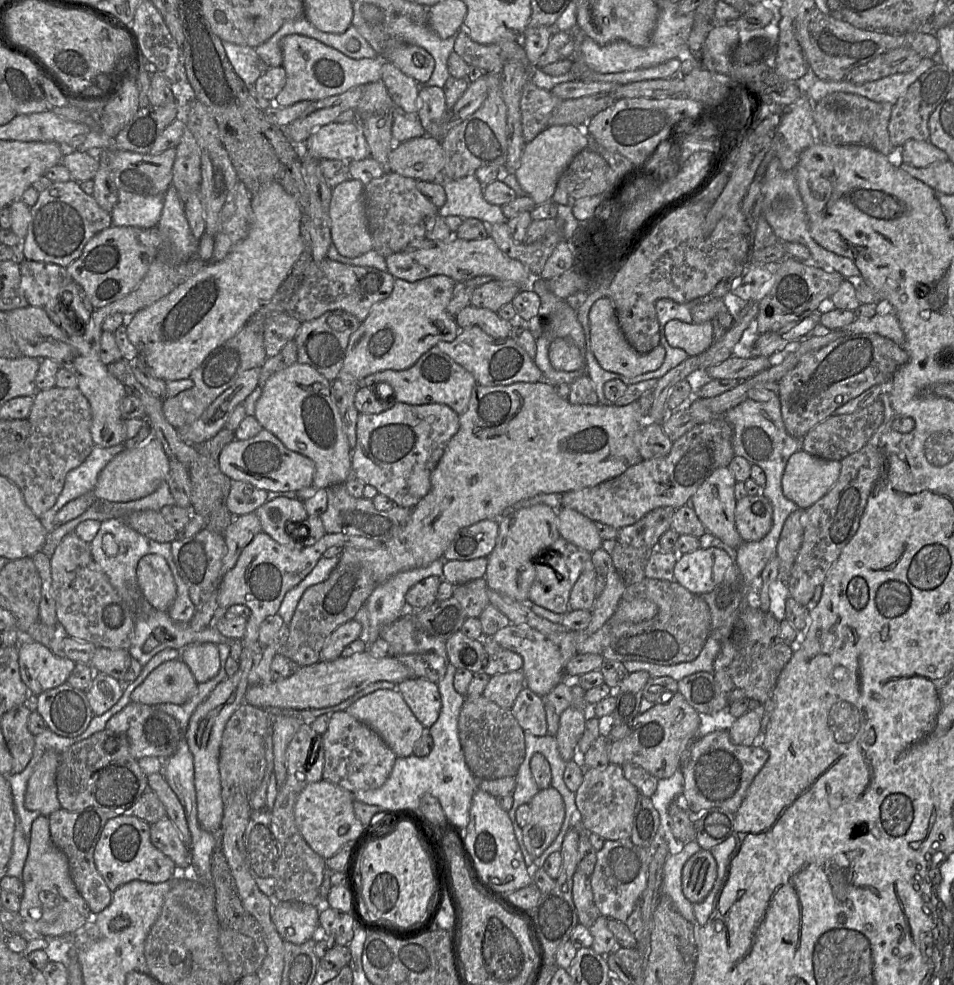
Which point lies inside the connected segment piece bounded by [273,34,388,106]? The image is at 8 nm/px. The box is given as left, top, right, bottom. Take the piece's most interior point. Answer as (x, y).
(314, 71)

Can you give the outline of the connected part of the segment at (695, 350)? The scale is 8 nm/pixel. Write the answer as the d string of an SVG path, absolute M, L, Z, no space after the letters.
M671 320L665 325L665 336L674 348L684 350L689 356L697 356L714 342L711 321L700 324Z

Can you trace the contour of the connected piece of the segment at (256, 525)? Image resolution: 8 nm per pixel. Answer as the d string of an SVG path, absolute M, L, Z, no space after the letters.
M255 512L234 516L233 522L223 535L226 543L226 554L221 567L222 579L235 566L244 548L260 532L262 532L262 526Z

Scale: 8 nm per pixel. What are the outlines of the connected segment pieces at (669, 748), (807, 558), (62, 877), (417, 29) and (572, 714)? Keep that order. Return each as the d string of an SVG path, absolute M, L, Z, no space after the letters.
M677 692L669 699L666 703L655 703L653 707L651 707L648 711L646 711L643 714L639 714L636 716L633 721L630 723L630 733L624 737L621 740L613 741L609 745L609 762L610 764L616 764L622 766L625 763L634 763L640 767L642 767L644 770L646 770L651 775L655 776L658 780L660 779L667 779L670 778L678 769L680 769L680 759L682 753L685 751L686 748L688 748L693 743L693 741L699 737L698 732L699 728L702 722L702 716L705 716L706 714L699 714L691 705L689 705L685 699L685 697L680 693Z
M866 445L841 461L841 471L833 487L817 502L803 511L803 540L787 582L791 598L807 606L817 586L823 584L842 549L857 532L869 495L880 474L878 447Z
M44 815L38 816L31 826L22 882L24 893L18 913L25 921L25 932L37 932L45 937L74 935L93 918L71 878L67 856L51 839L49 820Z
M385 15L386 33L391 38L388 40L400 40L403 43L420 46L428 51L435 61L435 68L430 79L423 86L436 86L443 88L447 79L450 77L447 68L447 60L454 51L454 44L457 33L447 39L441 39L431 28L425 23L414 23L404 15Z
M569 707L559 719L559 728L554 736L561 758L566 762L572 760L583 766L583 754L579 754L578 742L585 729L585 714L582 710Z

